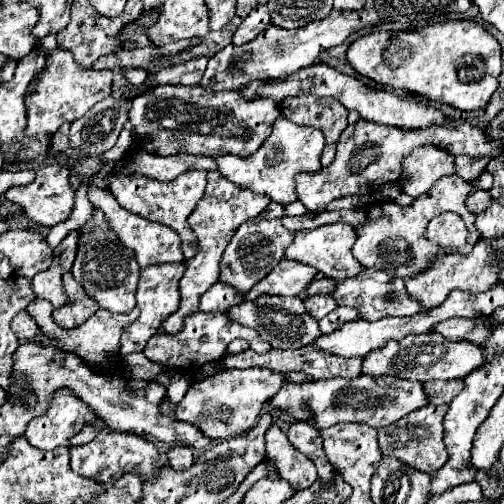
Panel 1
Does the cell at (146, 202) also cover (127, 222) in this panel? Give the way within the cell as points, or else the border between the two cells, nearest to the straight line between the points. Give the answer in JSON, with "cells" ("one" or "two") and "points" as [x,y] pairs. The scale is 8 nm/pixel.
{"cells":"two","points":[[108,190],[111,191],[122,208],[140,215],[150,222],[159,222],[174,230],[180,237],[182,254],[185,260]]}

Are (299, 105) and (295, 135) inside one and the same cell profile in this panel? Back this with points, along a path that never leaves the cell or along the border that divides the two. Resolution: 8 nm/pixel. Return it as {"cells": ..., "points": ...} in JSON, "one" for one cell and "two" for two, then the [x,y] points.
{"cells":"two","points":[[281,113],[288,120],[294,122],[294,124],[298,124],[298,126],[311,126],[319,128],[323,132],[325,146],[321,155],[321,167]]}

